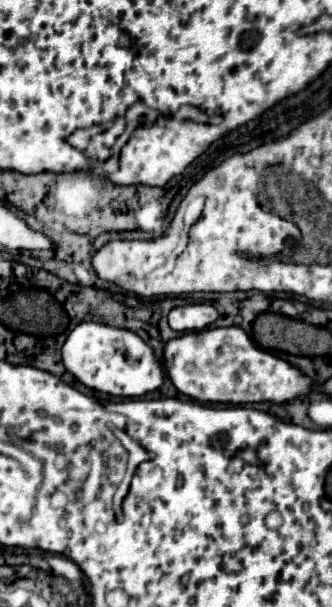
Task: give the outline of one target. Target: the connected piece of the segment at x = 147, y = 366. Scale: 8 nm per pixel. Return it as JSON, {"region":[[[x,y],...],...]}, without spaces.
{"region":[[[82,322],[68,334],[62,346],[62,362],[66,370],[88,388],[104,394],[124,394],[126,398],[154,392],[166,380],[164,368],[154,350],[138,334],[98,322]]]}

